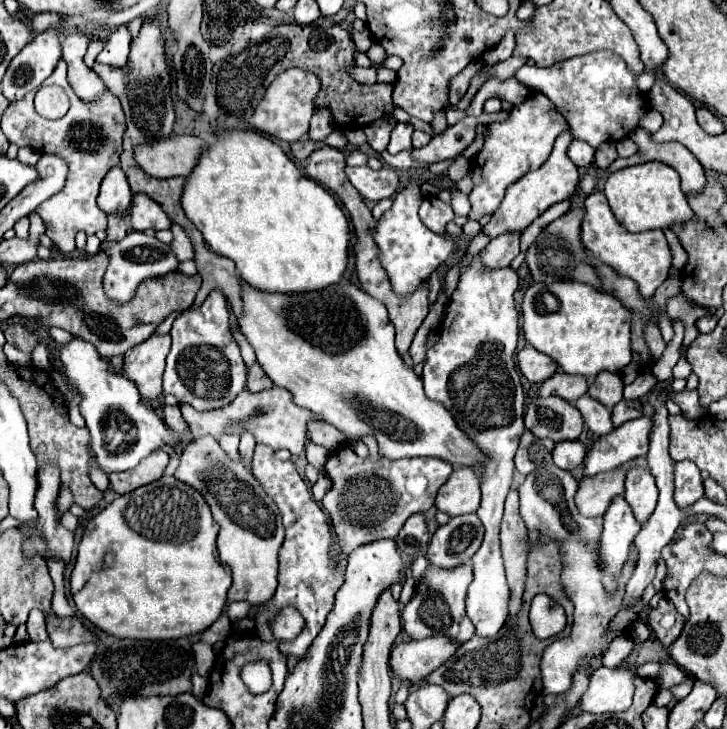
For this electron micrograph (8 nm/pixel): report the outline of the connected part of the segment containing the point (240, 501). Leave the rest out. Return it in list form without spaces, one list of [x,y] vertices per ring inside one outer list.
[[[204,436],[180,446],[180,466],[174,474],[180,482],[198,490],[212,510],[212,518],[218,522],[218,554],[232,570],[232,586],[219,619],[201,635],[203,642],[213,646],[231,632],[226,611],[234,600],[248,600],[258,606],[272,598],[278,584],[278,550],[284,544],[284,524],[280,510],[272,496],[266,494],[258,478],[242,460],[228,458],[216,438]]]

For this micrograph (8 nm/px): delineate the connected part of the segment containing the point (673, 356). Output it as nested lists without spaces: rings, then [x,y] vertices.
[[[674,320],[674,338],[672,342],[668,342],[662,358],[652,366],[652,374],[664,382],[672,378],[672,368],[676,366],[678,358],[680,358],[680,346],[682,346],[682,338],[684,338],[684,324],[682,320]]]

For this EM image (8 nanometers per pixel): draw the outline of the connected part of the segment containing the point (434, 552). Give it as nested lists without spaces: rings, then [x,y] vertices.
[[[460,514],[440,526],[428,546],[428,562],[438,568],[454,568],[470,562],[484,538],[484,524],[478,514]]]

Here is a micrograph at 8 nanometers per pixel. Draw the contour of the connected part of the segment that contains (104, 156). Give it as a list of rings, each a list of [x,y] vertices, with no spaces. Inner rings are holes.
[[[60,60],[46,84],[58,84],[66,90],[70,98],[70,110],[66,112],[64,118],[60,120],[48,120],[42,118],[34,110],[34,94],[26,94],[20,102],[10,102],[2,116],[2,130],[8,136],[10,142],[16,146],[30,146],[34,150],[42,150],[48,154],[58,154],[62,156],[68,166],[68,180],[66,186],[60,190],[60,194],[48,198],[36,208],[36,214],[46,224],[46,236],[58,246],[60,252],[70,254],[76,250],[76,234],[86,232],[88,236],[106,230],[106,214],[98,208],[98,188],[102,178],[112,166],[118,166],[120,154],[122,154],[122,134],[126,130],[124,124],[124,112],[120,108],[120,100],[112,94],[106,92],[100,96],[98,102],[94,104],[84,104],[76,94],[72,92],[68,80],[66,80],[66,62]]]

